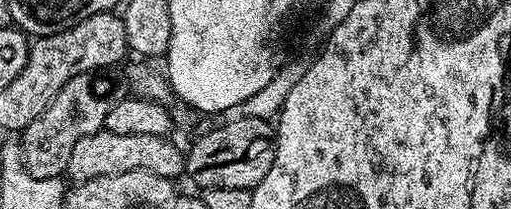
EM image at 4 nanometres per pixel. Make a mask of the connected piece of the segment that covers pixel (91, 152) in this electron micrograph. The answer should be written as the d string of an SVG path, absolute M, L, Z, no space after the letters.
M103 129L76 141L65 174L71 175L74 183L83 183L96 177L152 169L160 177L177 180L178 174L181 176L184 171L184 151L172 140L173 138L164 135L152 137L148 133L112 133Z

